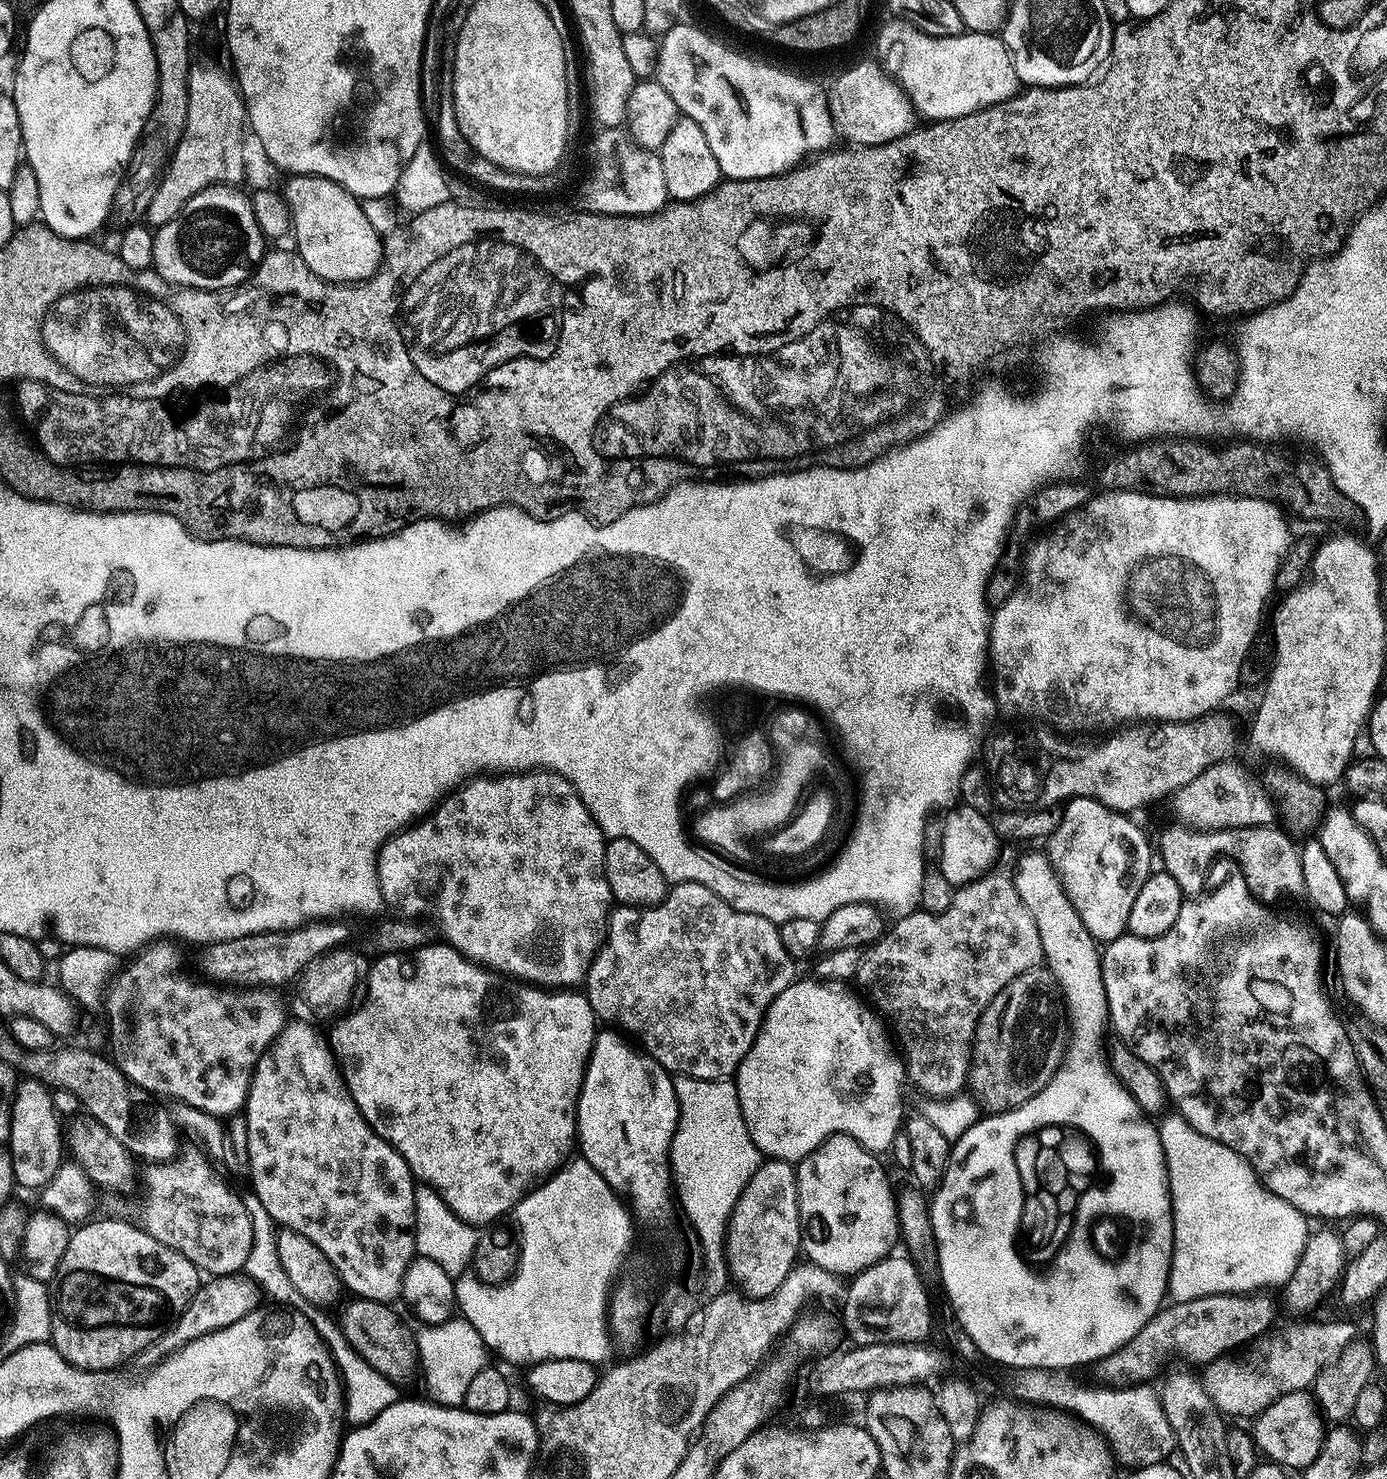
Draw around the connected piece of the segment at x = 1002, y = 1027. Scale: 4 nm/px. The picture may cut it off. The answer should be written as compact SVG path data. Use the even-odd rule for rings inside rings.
M1037 966L1029 972L1023 972L1021 976L1011 980L980 1015L980 1022L976 1027L976 1042L972 1046L971 1091L993 1113L1022 1106L1022 1102L1034 1098L1034 1094L1038 1094L1038 1090L1045 1088L1054 1078L1054 1074L1064 1063L1069 1043L1070 1015L1056 976L1046 966Z

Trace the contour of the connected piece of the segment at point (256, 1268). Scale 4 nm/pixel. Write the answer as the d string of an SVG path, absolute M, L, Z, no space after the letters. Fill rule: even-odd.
M248 1190L243 1193L242 1199L246 1208L246 1214L250 1214L252 1219L252 1245L250 1246L250 1258L246 1258L242 1272L248 1276L260 1288L265 1297L277 1300L277 1305L288 1310L295 1310L302 1317L311 1318L311 1326L315 1329L325 1348L330 1353L335 1367L338 1369L339 1379L342 1381L342 1403L344 1406L344 1416L349 1425L359 1426L368 1424L386 1406L390 1406L398 1399L396 1392L397 1385L388 1377L383 1376L374 1366L370 1366L360 1357L346 1342L339 1323L335 1319L327 1320L324 1316L316 1316L322 1312L321 1305L312 1304L294 1287L294 1282L290 1282L286 1270L282 1270L282 1261L278 1258L278 1246L276 1245L277 1225L270 1218L266 1206L262 1206L262 1198L258 1198L255 1192ZM316 1316L316 1317L314 1317Z

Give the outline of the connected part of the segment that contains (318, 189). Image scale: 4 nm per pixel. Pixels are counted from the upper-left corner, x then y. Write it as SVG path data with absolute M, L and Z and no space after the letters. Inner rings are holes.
M295 174L289 175L287 179L284 188L282 187L282 195L290 213L290 232L293 237L296 235L294 248L304 259L306 266L310 266L310 270L314 270L314 274L318 274L323 280L355 282L372 276L380 264L382 236L371 228L361 201L335 180Z

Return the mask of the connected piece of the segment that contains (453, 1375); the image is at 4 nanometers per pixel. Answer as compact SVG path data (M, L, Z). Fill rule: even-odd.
M453 1318L445 1324L424 1326L421 1329L418 1332L418 1344L422 1349L424 1384L429 1392L427 1395L437 1404L463 1405L466 1390L470 1390L470 1382L474 1382L479 1372L490 1364L490 1353L484 1345L484 1339L463 1318Z

